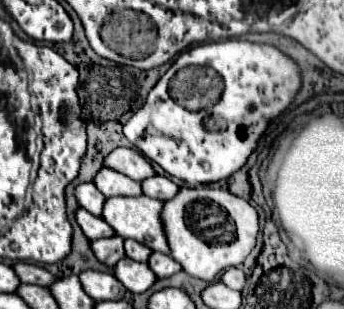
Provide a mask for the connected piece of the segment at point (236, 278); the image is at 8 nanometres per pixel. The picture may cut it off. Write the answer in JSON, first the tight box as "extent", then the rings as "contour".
{"extent":[222,267,246,291],"contour":[[[234,267],[234,269],[228,269],[224,275],[222,275],[222,283],[226,283],[230,289],[234,291],[242,291],[244,285],[246,285],[246,275],[242,269]]]}

